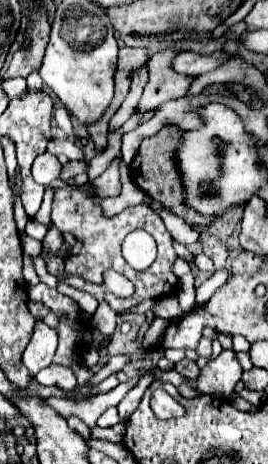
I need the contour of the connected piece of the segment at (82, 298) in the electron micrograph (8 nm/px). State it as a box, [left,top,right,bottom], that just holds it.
[56,284,98,314]

